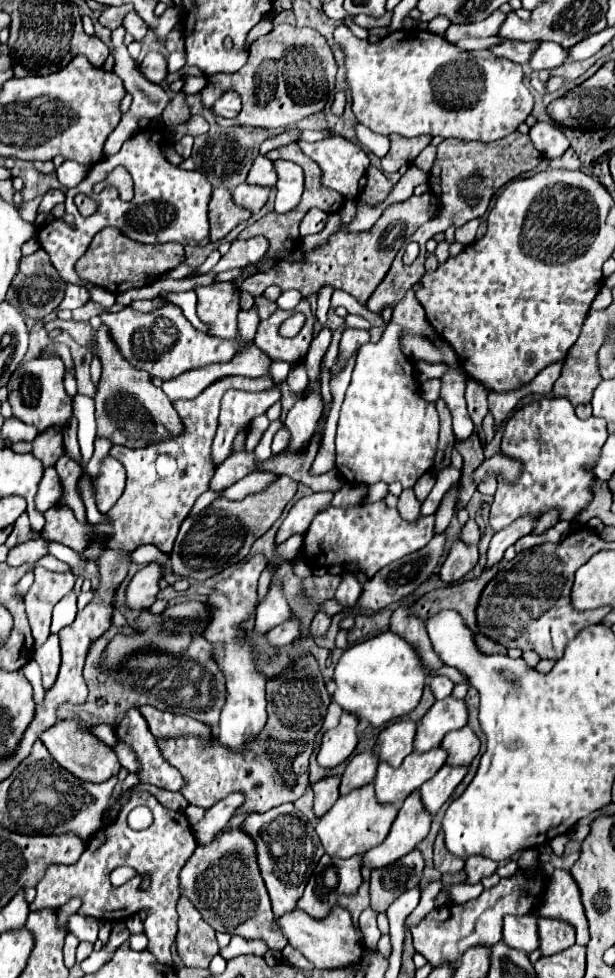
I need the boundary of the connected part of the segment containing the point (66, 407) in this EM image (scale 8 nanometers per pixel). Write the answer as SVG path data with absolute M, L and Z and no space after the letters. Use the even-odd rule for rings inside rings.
M58 355L48 359L36 357L28 363L22 363L8 381L10 395L8 403L12 405L12 415L28 425L34 425L38 433L44 433L50 427L66 425L73 416L72 399L64 391L64 361Z

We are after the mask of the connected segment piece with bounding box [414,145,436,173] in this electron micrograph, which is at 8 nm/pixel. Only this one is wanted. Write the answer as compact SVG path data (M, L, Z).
M428 145L418 157L416 157L416 161L414 161L414 165L418 167L418 169L422 169L422 171L430 171L430 167L432 167L432 161L434 161L434 157L436 157L436 147L432 147L432 145Z

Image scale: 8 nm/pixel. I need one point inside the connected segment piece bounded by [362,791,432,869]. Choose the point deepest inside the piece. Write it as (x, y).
(411, 826)

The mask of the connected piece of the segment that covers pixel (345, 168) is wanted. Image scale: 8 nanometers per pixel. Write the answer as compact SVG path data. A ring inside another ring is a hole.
M342 135L326 137L316 143L300 141L300 147L322 167L322 185L340 191L348 199L358 195L358 181L368 169L368 155L362 147Z

